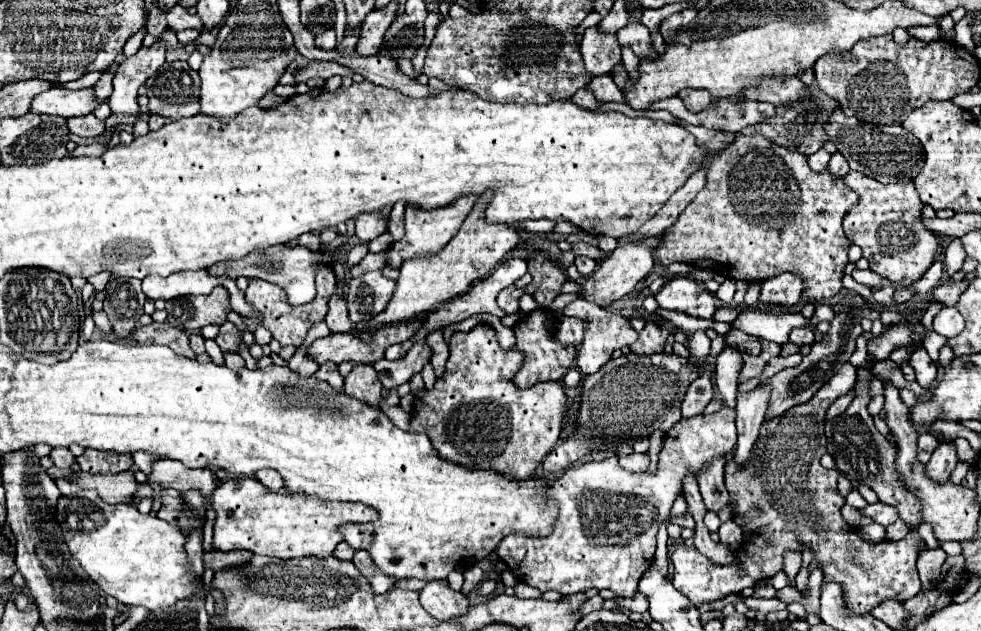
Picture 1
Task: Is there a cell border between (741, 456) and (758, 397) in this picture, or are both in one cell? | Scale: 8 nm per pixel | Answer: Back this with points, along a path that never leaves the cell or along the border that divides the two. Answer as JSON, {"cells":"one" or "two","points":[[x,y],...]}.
{"cells":"one","points":[[748,428]]}

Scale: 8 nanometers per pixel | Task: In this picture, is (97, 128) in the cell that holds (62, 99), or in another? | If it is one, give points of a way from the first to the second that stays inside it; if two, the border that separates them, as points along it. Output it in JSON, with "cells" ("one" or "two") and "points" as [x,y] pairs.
{"cells":"two","points":[[66,119],[69,117],[83,116],[84,114],[93,113]]}

